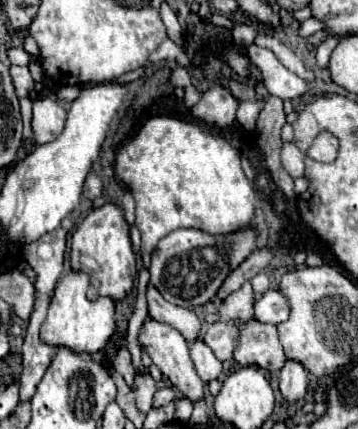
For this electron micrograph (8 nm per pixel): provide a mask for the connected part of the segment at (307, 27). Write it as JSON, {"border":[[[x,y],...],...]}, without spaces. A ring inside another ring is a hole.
{"border":[[[311,17],[311,19],[307,19],[307,21],[301,23],[299,33],[301,33],[301,37],[309,37],[309,35],[313,35],[313,33],[317,33],[317,31],[323,31],[323,29],[325,29],[325,23],[323,23],[321,19]]]}

